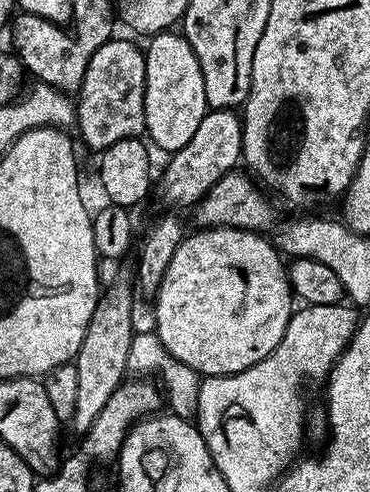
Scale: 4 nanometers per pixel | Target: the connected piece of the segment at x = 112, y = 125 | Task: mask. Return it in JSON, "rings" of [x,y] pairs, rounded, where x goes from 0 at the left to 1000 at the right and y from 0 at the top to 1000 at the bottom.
{"rings":[[[300,79],[297,83],[281,87],[281,91],[270,96],[270,100],[259,104],[254,112],[249,112],[246,124],[238,128],[235,144],[227,146],[227,161],[224,161],[219,187],[211,189],[205,197],[205,264],[211,262],[214,272],[208,270],[208,276],[216,280],[216,287],[219,287],[216,276],[222,276],[222,287],[227,293],[235,295],[238,301],[257,303],[257,307],[273,307],[273,305],[289,303],[292,299],[303,299],[303,291],[314,291],[316,287],[322,287],[324,283],[335,283],[338,278],[373,278],[376,272],[381,272],[395,258],[395,220],[389,217],[392,199],[395,199],[395,110],[392,106],[386,106],[381,98],[370,100],[370,96],[362,93],[359,87],[351,83],[319,83],[319,79]]]}

